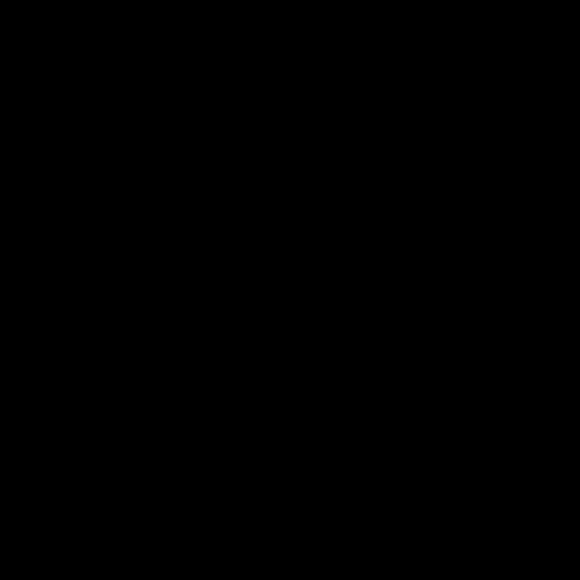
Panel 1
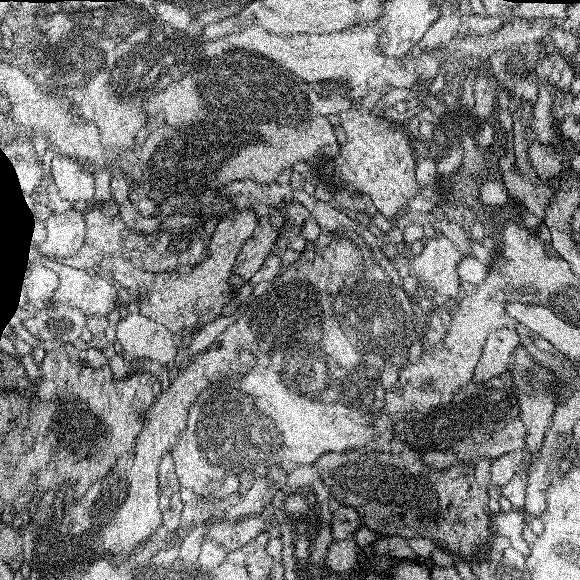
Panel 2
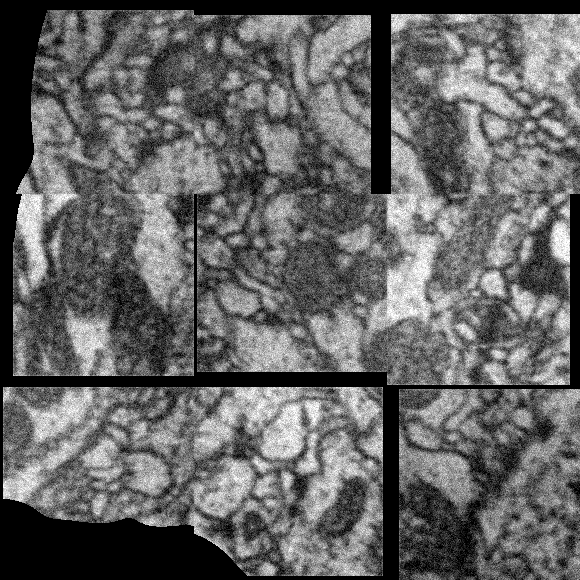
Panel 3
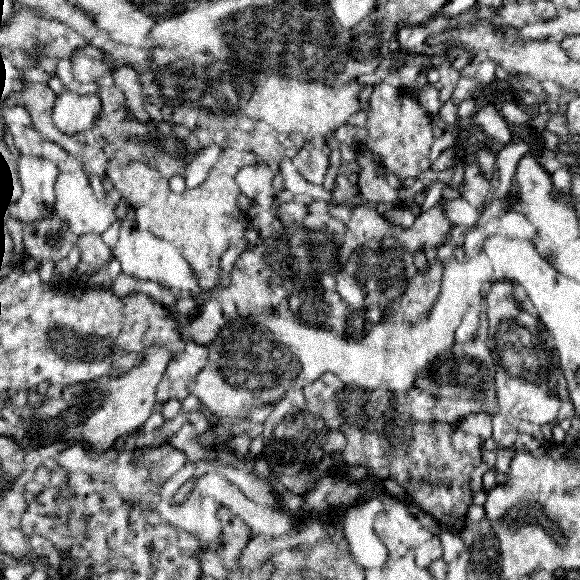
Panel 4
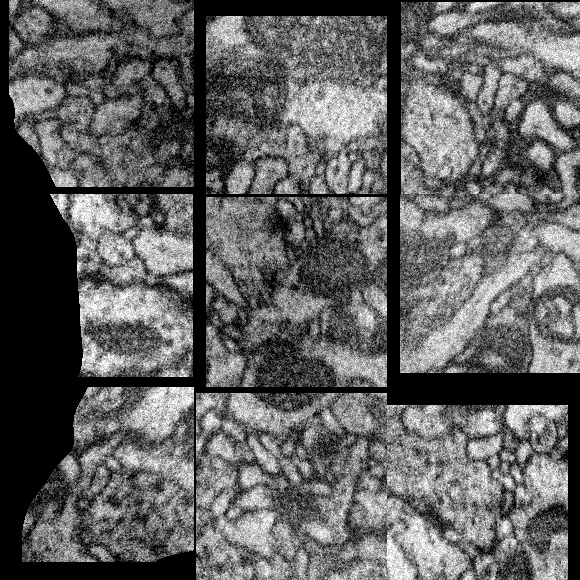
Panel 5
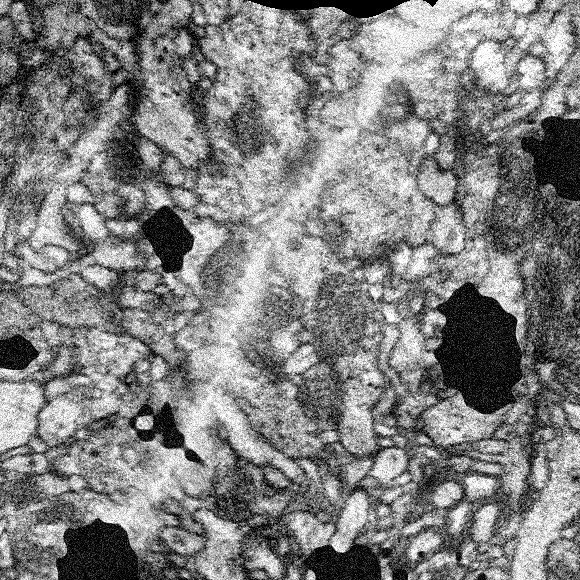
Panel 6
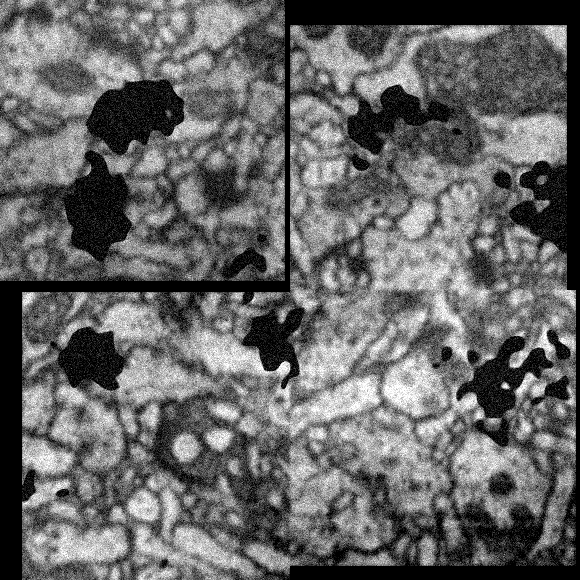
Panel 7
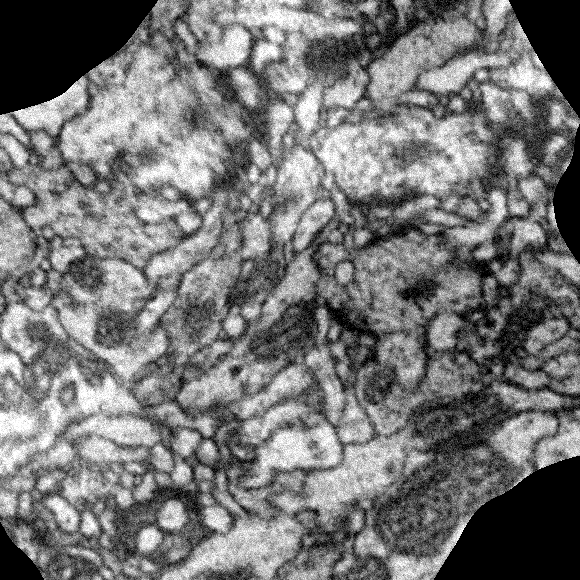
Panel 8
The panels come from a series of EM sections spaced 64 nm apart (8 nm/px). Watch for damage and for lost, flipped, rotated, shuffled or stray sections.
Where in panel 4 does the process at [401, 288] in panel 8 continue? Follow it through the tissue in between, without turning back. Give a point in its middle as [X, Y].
[200, 223]

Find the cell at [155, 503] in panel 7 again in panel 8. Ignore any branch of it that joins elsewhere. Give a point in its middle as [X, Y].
[183, 442]

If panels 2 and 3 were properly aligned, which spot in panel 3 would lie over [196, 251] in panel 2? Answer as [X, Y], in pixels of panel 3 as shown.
[216, 348]

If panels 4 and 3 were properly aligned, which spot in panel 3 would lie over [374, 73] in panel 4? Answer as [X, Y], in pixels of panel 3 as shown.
[122, 188]

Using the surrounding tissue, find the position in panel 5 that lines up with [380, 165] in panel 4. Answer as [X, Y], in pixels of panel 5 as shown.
[411, 163]

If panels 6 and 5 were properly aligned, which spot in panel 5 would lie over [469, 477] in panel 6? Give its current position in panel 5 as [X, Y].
[522, 132]

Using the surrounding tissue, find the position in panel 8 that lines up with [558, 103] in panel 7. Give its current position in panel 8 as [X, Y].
[369, 513]

